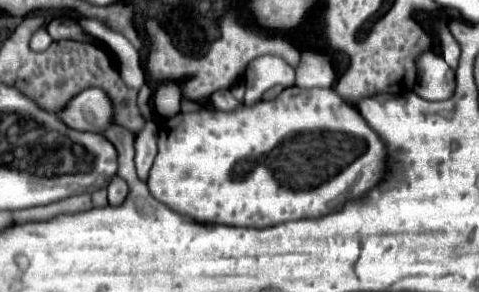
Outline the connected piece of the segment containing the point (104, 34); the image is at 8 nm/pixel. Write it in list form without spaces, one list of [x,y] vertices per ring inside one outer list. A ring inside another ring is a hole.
[[[81,17],[79,23],[83,25],[83,29],[87,29],[87,33],[91,33],[93,37],[97,37],[107,45],[107,49],[121,61],[121,77],[127,83],[127,87],[139,91],[145,85],[145,71],[141,67],[139,51],[121,33],[107,29],[107,25],[99,21]]]

